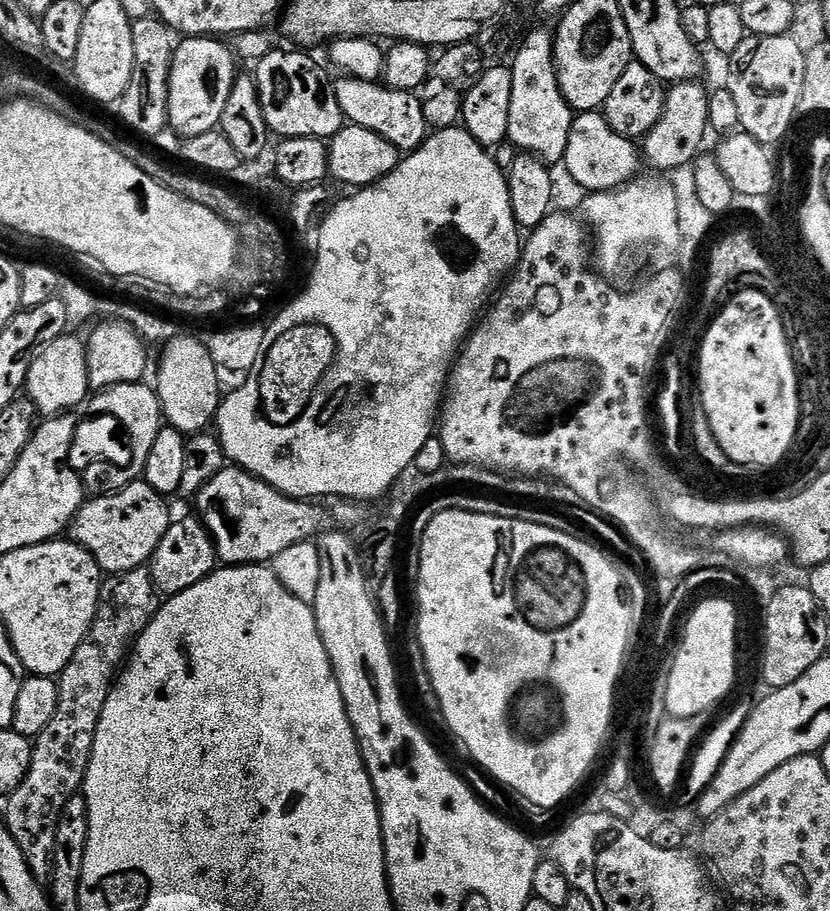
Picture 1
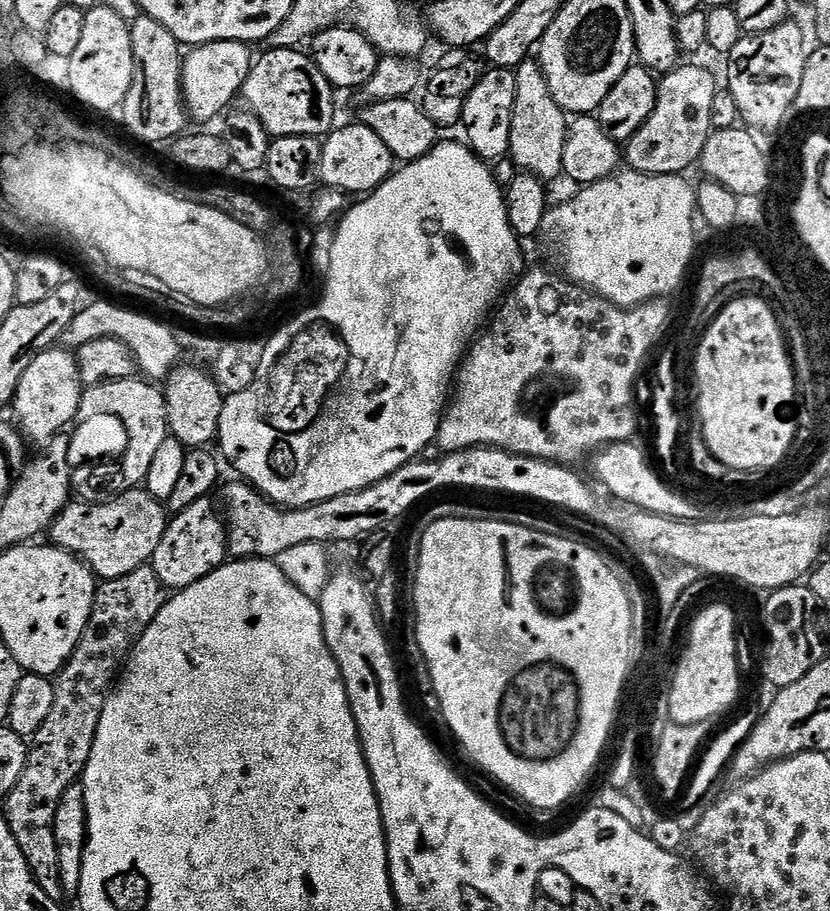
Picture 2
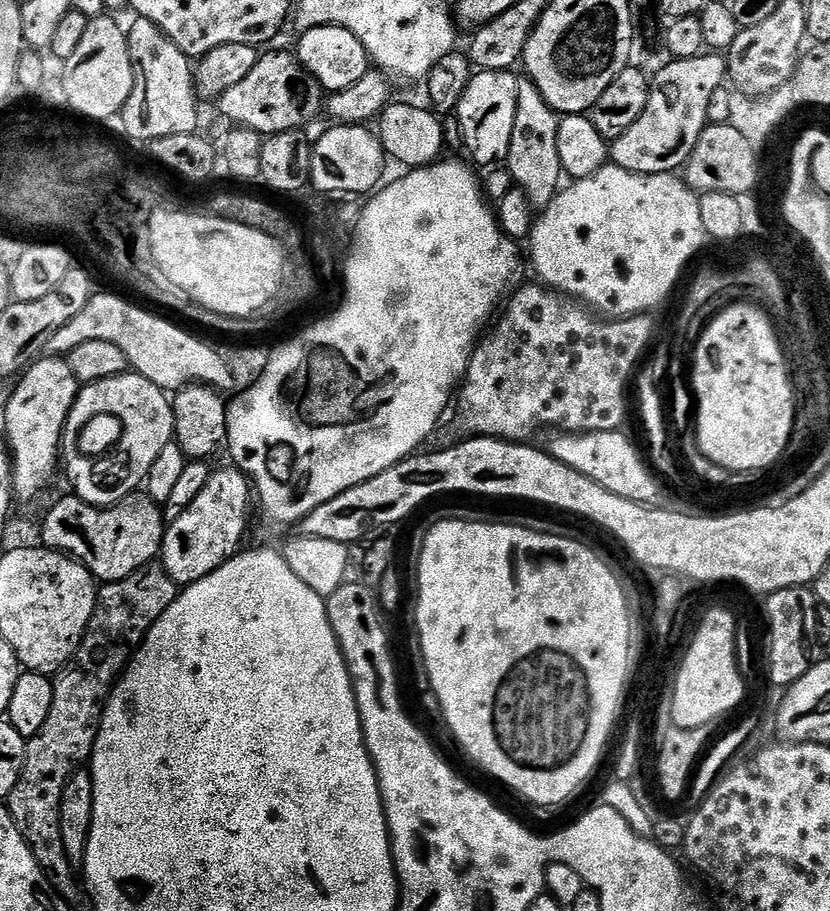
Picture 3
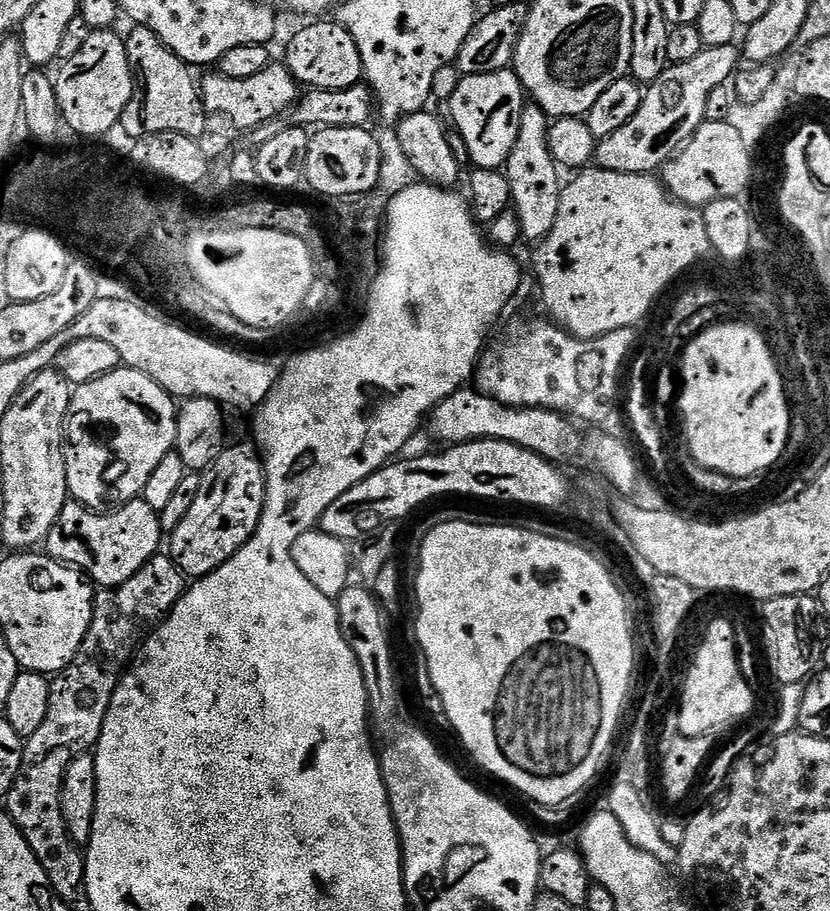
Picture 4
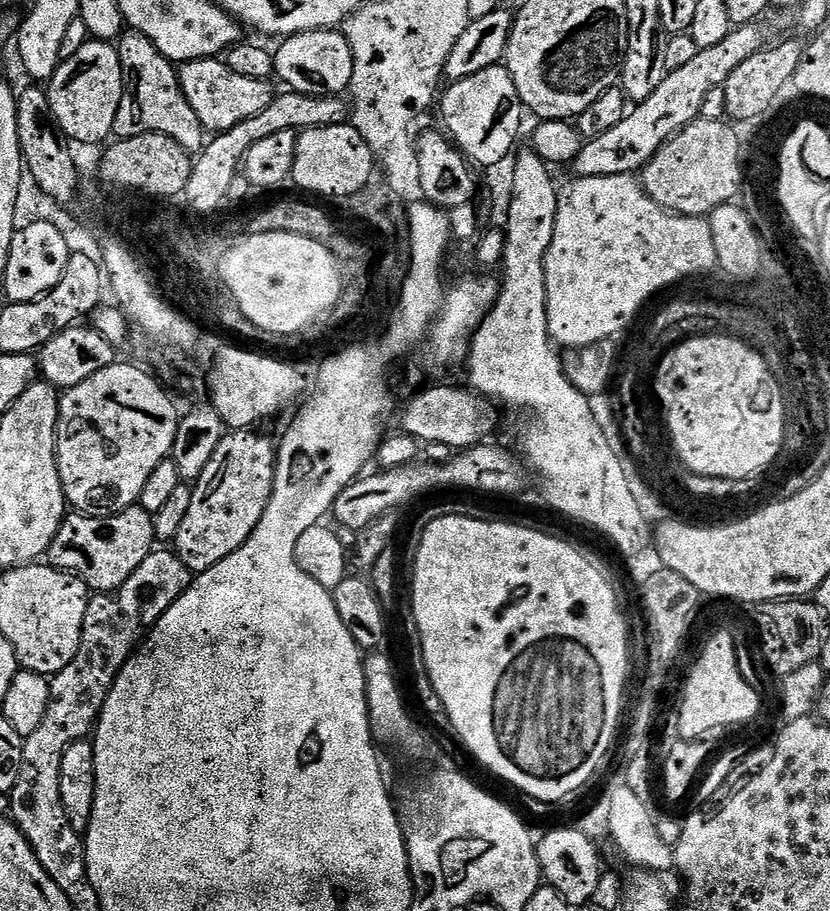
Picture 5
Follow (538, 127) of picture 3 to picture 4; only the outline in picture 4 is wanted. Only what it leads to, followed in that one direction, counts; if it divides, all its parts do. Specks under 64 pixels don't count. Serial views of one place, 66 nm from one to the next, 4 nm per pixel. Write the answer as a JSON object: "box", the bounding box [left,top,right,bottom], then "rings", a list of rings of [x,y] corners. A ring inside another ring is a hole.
{"box":[506,103,562,241],"rings":[[[525,103],[518,126],[518,142],[514,142],[514,150],[510,150],[510,158],[506,165],[506,175],[512,191],[511,207],[520,220],[520,235],[525,241],[543,240],[550,234],[554,218],[558,218],[562,172],[550,154],[549,123],[549,116],[538,105]]]}

